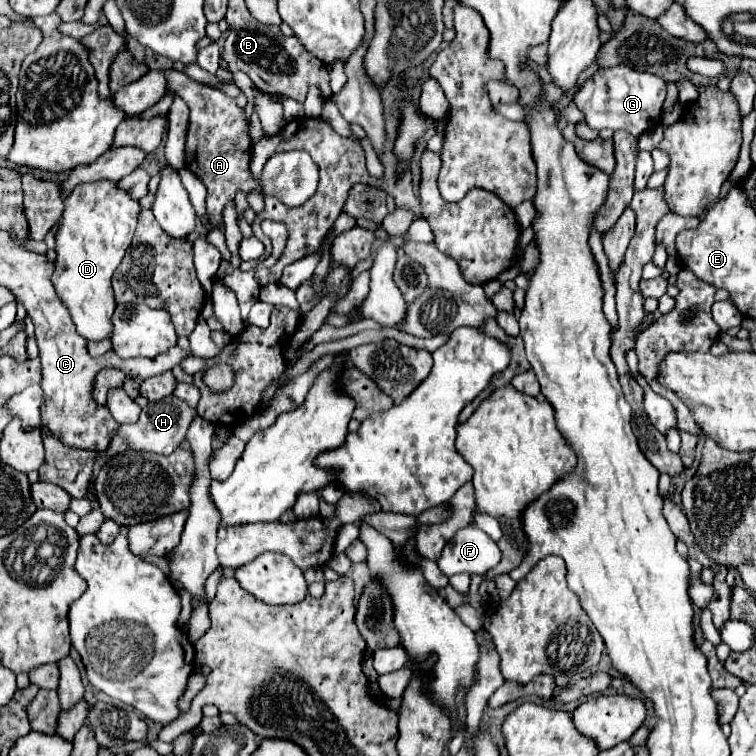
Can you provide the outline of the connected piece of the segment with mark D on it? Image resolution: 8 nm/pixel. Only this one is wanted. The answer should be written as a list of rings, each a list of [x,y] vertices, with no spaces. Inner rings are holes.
[[[94,181],[76,185],[64,201],[62,217],[56,225],[56,261],[52,285],[72,315],[72,321],[88,341],[104,339],[110,333],[110,315],[114,313],[114,297],[110,279],[130,247],[140,203],[118,189],[114,181]]]

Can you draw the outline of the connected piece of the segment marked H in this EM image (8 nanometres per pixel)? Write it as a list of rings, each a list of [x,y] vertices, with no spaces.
[[[168,395],[162,401],[152,401],[142,409],[140,419],[136,423],[120,425],[120,431],[112,439],[108,453],[116,455],[116,453],[122,453],[122,451],[134,447],[134,449],[142,449],[142,451],[170,455],[176,447],[180,447],[186,441],[186,431],[192,425],[196,415],[198,415],[196,407],[190,407],[186,401],[178,401],[178,397],[174,397],[174,395]]]

